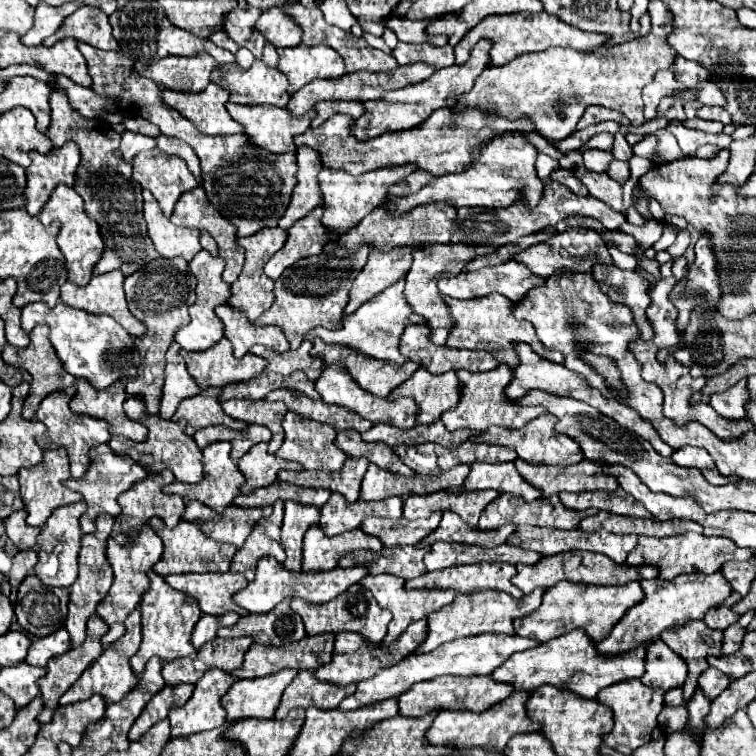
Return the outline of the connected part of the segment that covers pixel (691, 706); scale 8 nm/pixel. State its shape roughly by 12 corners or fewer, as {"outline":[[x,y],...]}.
{"outline":[[701,690],[687,702],[689,726],[705,728],[703,718],[711,700]]}

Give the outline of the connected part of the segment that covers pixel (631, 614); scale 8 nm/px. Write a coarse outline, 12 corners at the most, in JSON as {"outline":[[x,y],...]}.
{"outline":[[693,572],[641,580],[645,598],[597,644],[621,654],[703,620],[733,592]]}

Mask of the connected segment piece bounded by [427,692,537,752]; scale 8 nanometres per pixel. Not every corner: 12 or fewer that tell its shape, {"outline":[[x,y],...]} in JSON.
{"outline":[[513,692],[485,712],[441,710],[431,744],[503,750],[535,732],[525,696]]}

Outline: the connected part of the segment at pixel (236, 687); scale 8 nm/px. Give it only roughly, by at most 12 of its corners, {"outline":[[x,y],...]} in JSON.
{"outline":[[297,668],[237,680],[221,698],[227,720],[273,718]]}

